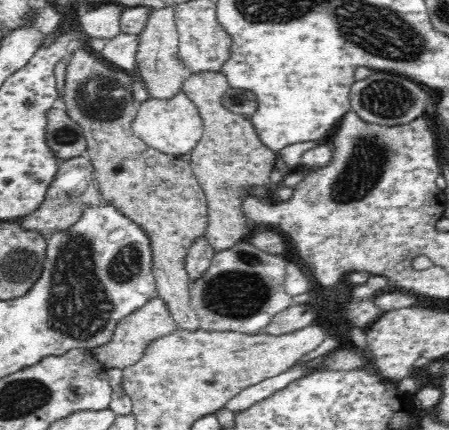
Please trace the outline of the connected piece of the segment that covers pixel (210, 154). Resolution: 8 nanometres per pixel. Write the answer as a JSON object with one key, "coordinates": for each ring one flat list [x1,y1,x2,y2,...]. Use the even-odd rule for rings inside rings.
{"coordinates":[[220,71,192,73,182,87,182,92,198,107,205,124,202,138,190,151,190,164,206,195,208,226,205,236,214,252,225,251,245,240,247,217,241,207,241,201,243,197,247,197,247,190,241,189,272,184,270,173,277,158,277,155,261,143,249,120,227,110,221,104,221,97,229,88,227,78]]}

